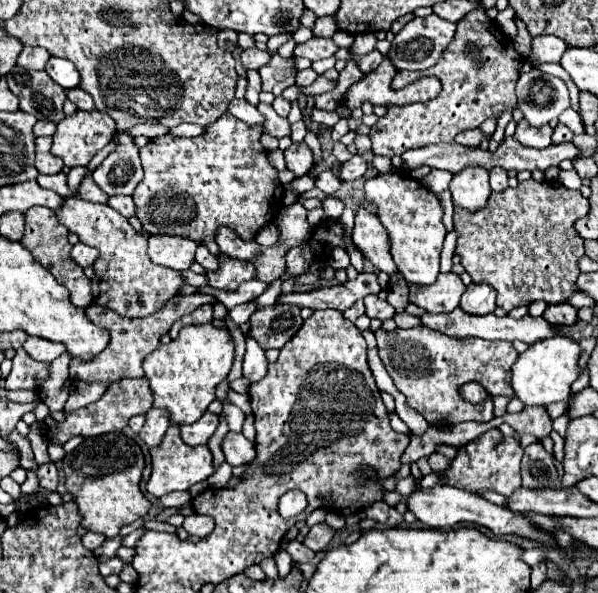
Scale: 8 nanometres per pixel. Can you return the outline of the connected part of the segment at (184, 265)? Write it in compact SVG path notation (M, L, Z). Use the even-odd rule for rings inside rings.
M153 235L149 237L149 257L153 263L177 271L185 271L195 261L197 243L183 237Z

